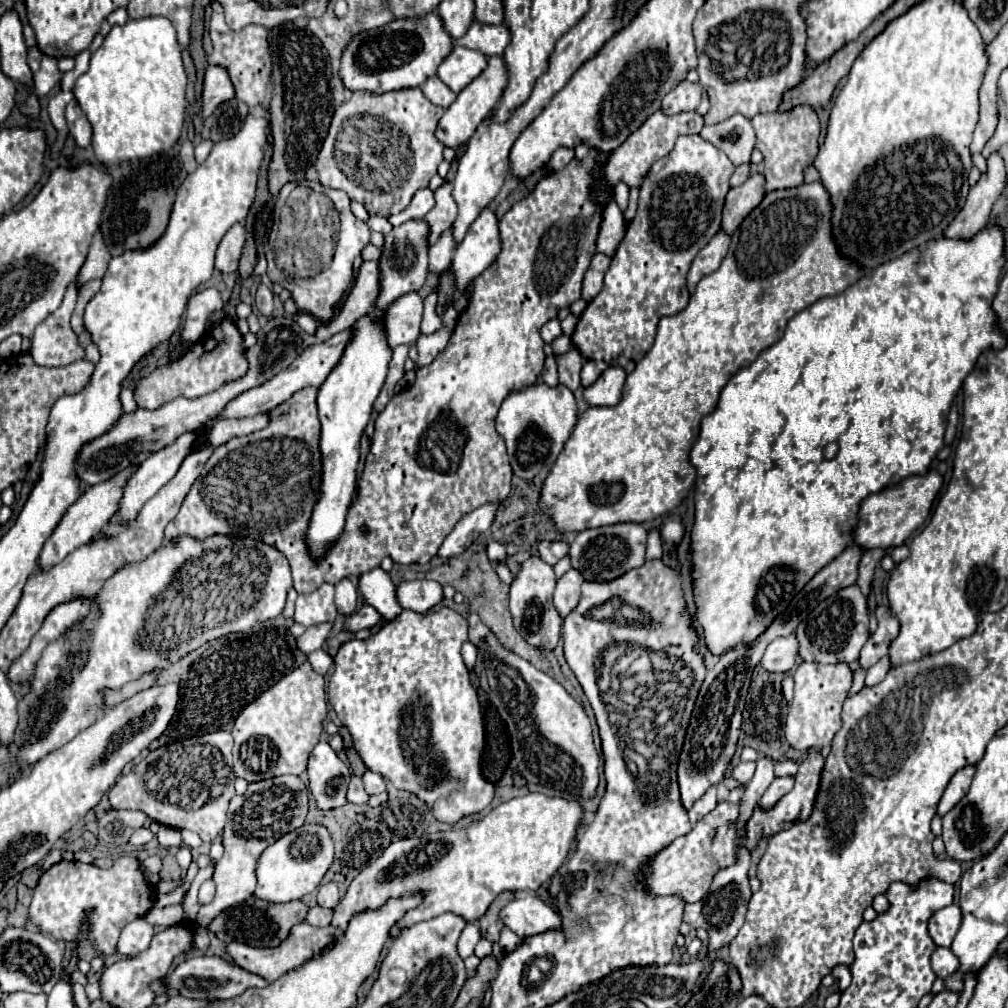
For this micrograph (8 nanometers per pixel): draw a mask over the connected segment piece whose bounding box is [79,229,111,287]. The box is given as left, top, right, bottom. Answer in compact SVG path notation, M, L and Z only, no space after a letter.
M97 229L97 233L93 235L93 241L91 241L91 247L89 247L89 255L87 255L87 261L83 265L83 269L79 271L79 287L95 277L103 277L105 271L107 271L107 265L111 261L111 255L103 243L103 233L101 229Z

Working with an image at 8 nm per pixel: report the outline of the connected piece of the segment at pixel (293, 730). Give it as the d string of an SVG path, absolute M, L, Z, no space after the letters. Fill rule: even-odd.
M305 661L295 671L277 681L259 699L243 709L233 725L233 771L247 783L273 779L279 775L301 775L311 749L319 743L327 717L325 679Z

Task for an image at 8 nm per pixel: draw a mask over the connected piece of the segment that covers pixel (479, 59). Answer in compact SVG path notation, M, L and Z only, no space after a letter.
M455 45L453 51L441 61L437 69L437 77L453 91L459 93L467 87L483 69L487 67L487 57L473 49L463 49Z

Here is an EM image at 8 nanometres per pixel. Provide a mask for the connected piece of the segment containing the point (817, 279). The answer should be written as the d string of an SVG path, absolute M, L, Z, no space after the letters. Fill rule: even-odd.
M821 181L767 193L761 205L755 207L731 235L731 247L721 267L699 281L689 305L659 321L655 343L635 365L633 373L627 375L619 405L589 407L579 417L541 485L541 513L553 519L559 533L579 533L627 521L653 521L673 511L687 497L695 481L689 451L699 437L701 419L715 411L727 381L739 369L751 365L763 349L779 341L791 317L817 299L843 293L843 289L853 285L861 275L863 269L839 257L831 241L831 203Z

